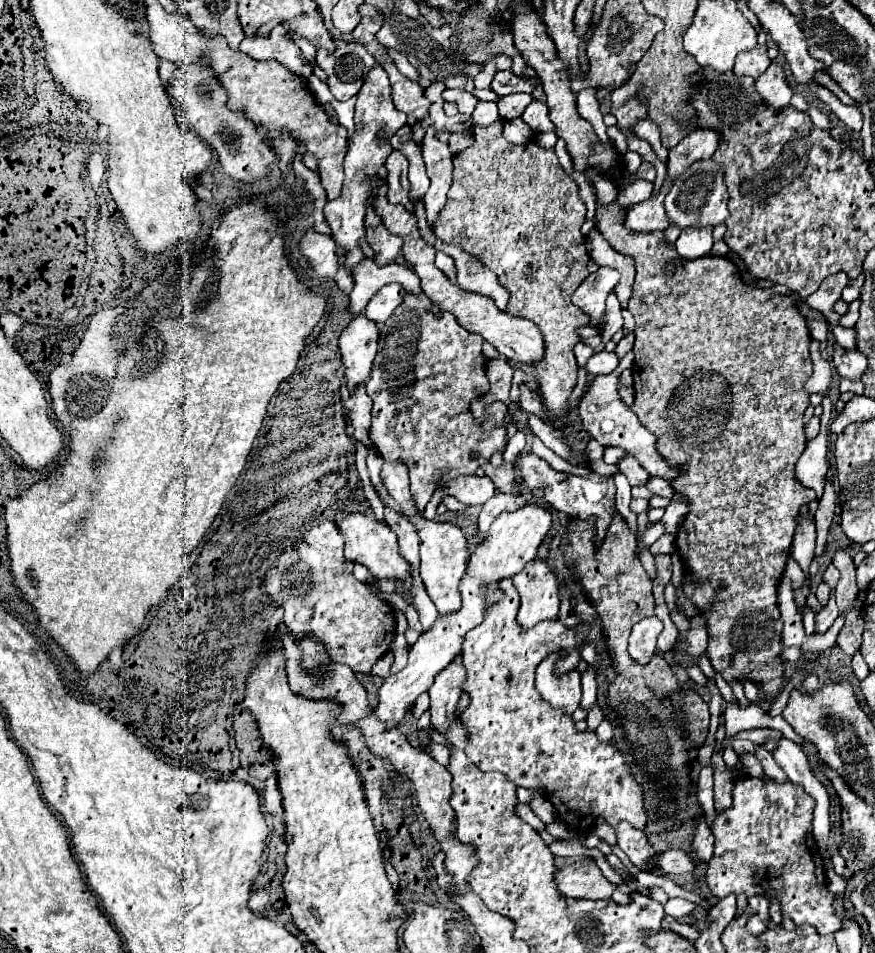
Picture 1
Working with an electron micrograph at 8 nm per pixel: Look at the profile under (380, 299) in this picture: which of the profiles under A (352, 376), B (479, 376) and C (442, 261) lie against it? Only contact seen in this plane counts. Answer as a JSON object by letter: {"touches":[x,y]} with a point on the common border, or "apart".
{"A":{"touches":[368,317]},"B":{"touches":[395,308]},"C":"apart"}

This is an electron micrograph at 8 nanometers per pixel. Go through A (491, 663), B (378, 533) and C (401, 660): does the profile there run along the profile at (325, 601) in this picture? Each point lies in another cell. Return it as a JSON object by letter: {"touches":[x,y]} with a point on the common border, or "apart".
{"A":"apart","B":{"touches":[344,542]},"C":{"touches":[392,641]}}

